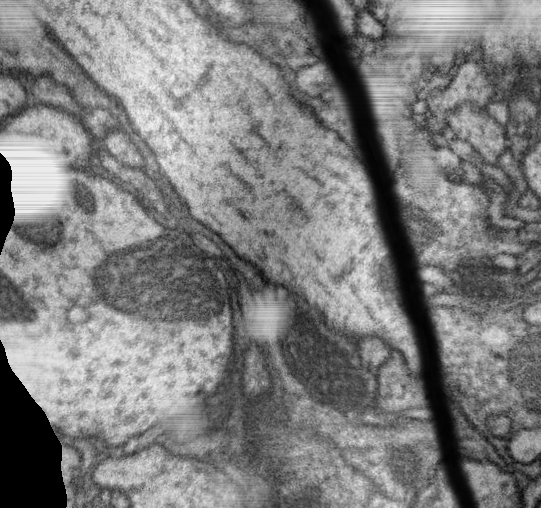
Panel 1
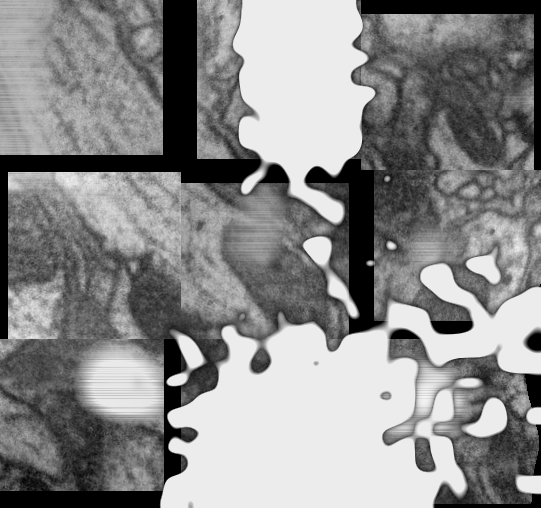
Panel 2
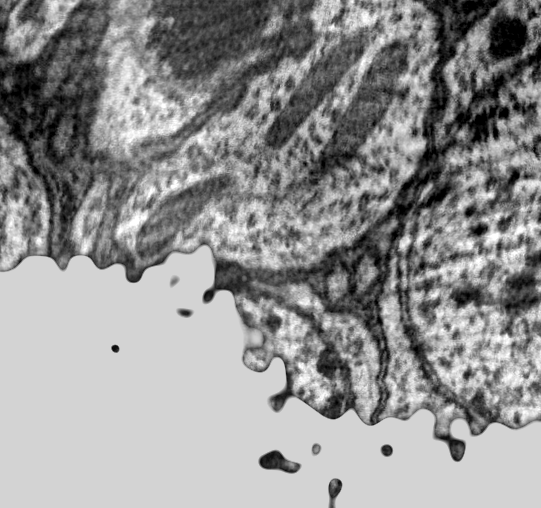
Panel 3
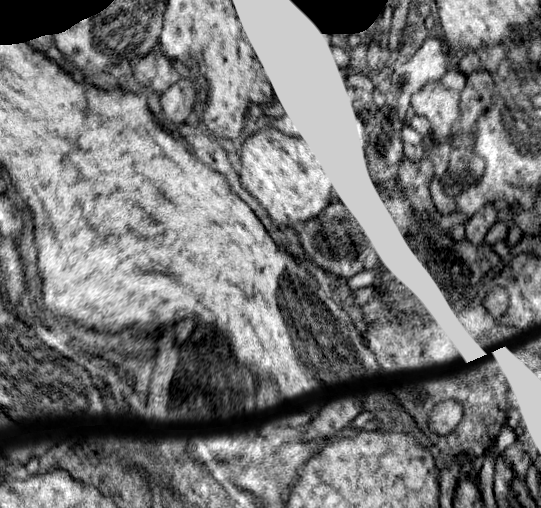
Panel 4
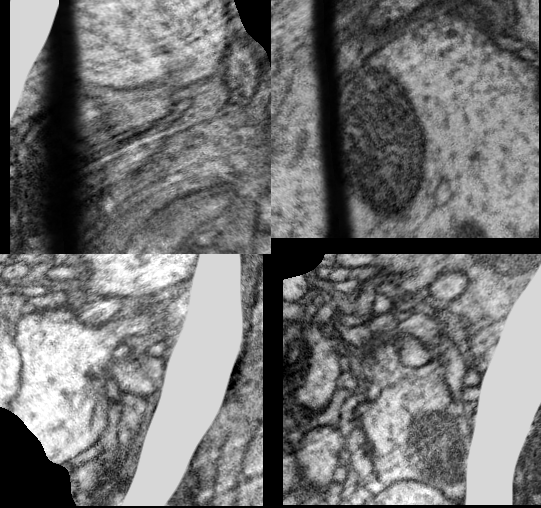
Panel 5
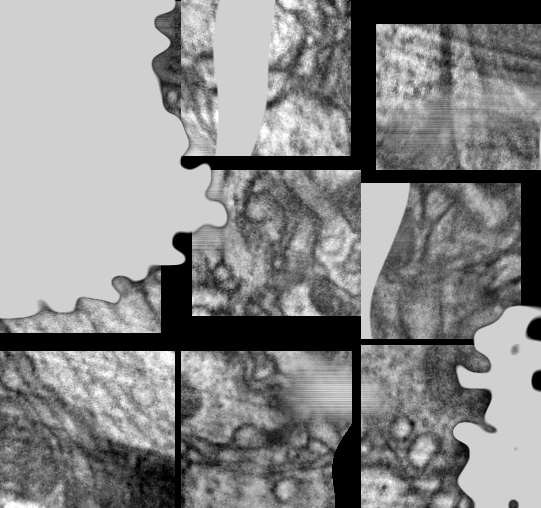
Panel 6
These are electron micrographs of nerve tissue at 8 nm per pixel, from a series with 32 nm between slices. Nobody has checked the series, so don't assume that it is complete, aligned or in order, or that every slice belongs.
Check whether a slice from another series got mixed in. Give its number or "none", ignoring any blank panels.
3

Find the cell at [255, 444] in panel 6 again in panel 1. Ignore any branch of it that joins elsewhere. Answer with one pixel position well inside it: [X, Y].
[507, 263]

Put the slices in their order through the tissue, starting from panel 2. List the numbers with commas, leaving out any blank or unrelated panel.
2, 4, 1, 5, 6

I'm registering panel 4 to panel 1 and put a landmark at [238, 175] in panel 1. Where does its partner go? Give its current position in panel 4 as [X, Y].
[124, 222]

